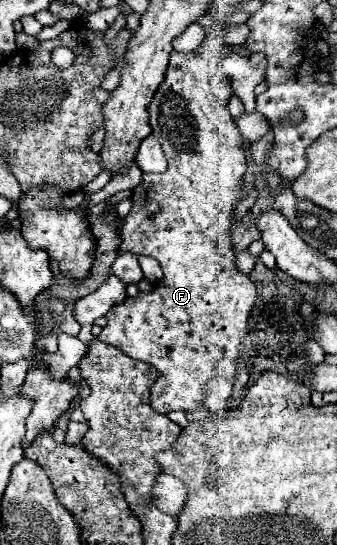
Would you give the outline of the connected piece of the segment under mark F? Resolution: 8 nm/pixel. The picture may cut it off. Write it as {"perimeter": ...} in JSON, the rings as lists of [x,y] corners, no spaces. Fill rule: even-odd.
{"perimeter":[[[216,24],[208,30],[208,36],[196,52],[170,54],[164,82],[146,108],[152,130],[160,130],[160,144],[168,158],[168,170],[164,174],[143,173],[142,184],[132,192],[132,209],[120,228],[120,244],[124,250],[152,256],[160,262],[164,270],[164,278],[158,282],[160,290],[140,292],[136,298],[126,298],[122,306],[114,306],[106,314],[108,324],[98,336],[102,342],[120,348],[130,358],[144,360],[158,370],[160,376],[152,386],[150,406],[160,414],[172,410],[196,412],[198,408],[204,408],[206,384],[212,378],[228,380],[230,384],[236,382],[240,344],[248,336],[248,320],[258,298],[254,280],[236,268],[236,252],[230,232],[234,204],[240,200],[248,164],[242,148],[242,134],[226,108],[230,94],[222,96],[218,90],[218,84],[228,80],[220,66],[228,52],[228,44],[224,44],[220,32],[222,26]]]}

